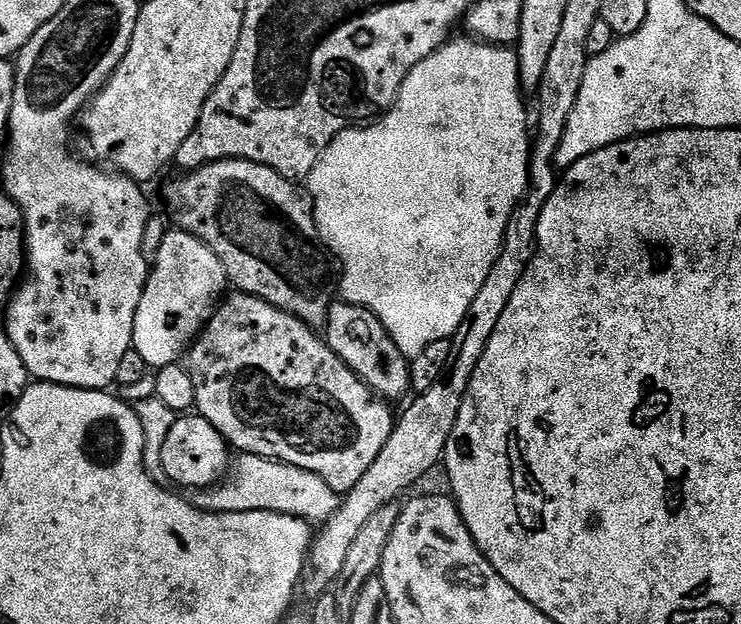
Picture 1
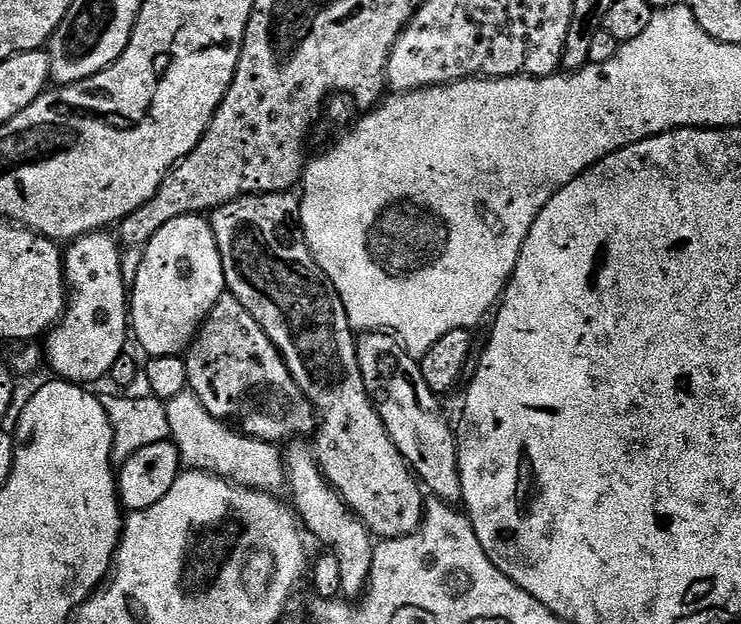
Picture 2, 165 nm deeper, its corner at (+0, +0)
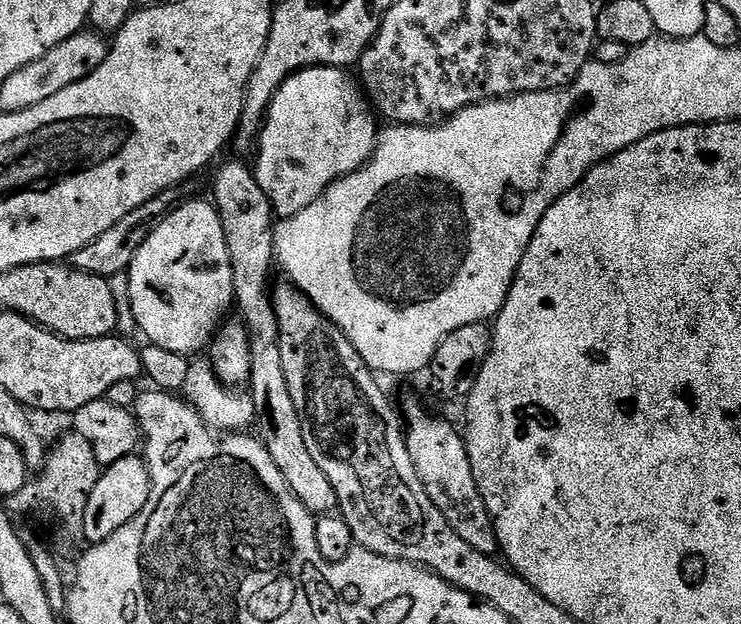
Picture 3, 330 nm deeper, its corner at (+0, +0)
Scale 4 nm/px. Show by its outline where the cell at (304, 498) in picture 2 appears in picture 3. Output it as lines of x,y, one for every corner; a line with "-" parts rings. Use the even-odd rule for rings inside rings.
228,160
216,172
216,181
212,184
212,196
218,214
222,218
222,230
226,234
226,246
230,254
230,266
234,274
234,297
235,307
240,307
239,319
244,321
248,327
248,337
250,338
250,362
252,363
252,378
250,381
250,391
253,396
258,426
261,426
261,437
264,444
270,450
271,458
277,463
290,483
291,489
299,501
306,506
308,512
315,516
329,515
338,507
337,495
329,478
318,467
318,462
310,455
307,449
306,440
302,433
301,418
298,410
295,409
294,400
290,398
290,386
286,386
286,370
282,370
282,346
280,345
280,335
278,334
278,320
274,314
272,297
270,295
270,283
268,275
274,272
274,253
276,250
276,237
274,235
274,213
272,203
266,198
262,186
258,186
256,173
251,167
248,168
240,160

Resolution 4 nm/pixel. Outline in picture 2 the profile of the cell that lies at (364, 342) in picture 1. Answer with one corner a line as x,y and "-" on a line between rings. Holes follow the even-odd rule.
385,331
359,333
356,353
358,366
362,370
362,382
366,382
368,387
368,397
376,405
386,426
386,434
390,434
409,469
419,477
429,493
432,491
435,499
443,500
445,504
459,505
464,495
458,466
458,436
440,409
441,397
426,386
417,357
411,356
395,336

